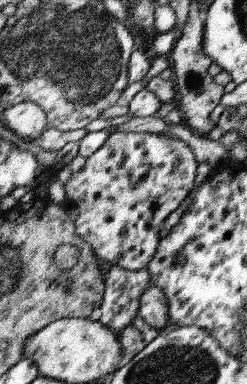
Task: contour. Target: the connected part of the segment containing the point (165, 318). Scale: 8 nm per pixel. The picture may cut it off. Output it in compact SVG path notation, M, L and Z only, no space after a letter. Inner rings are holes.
M151 286L143 292L139 298L139 318L153 328L155 332L167 328L169 324L169 310L167 310L167 300L163 292L157 286Z

